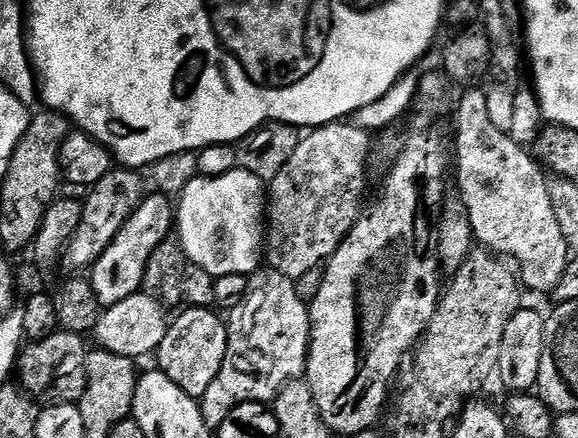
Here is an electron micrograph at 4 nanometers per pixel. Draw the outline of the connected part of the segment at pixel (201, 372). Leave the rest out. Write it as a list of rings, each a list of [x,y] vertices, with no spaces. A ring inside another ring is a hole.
[[[185,308],[180,318],[168,326],[165,338],[154,352],[158,369],[173,380],[184,393],[197,399],[204,396],[218,375],[228,350],[228,326],[211,308]]]

